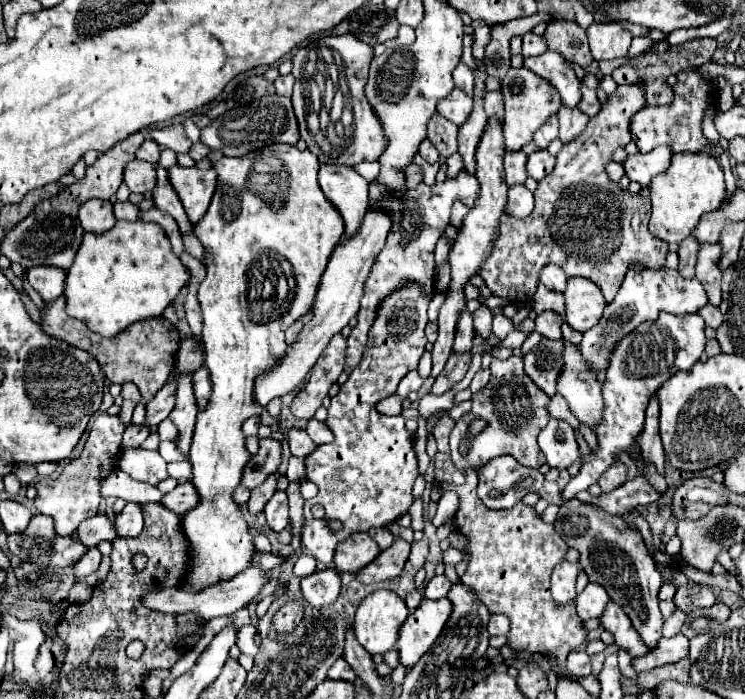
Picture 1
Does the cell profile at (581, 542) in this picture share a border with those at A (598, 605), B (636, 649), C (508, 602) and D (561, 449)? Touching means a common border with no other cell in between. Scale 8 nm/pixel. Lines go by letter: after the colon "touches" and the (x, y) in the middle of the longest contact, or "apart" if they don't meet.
A: touches (603, 588)
B: touches (631, 623)
C: touches (560, 536)
D: apart

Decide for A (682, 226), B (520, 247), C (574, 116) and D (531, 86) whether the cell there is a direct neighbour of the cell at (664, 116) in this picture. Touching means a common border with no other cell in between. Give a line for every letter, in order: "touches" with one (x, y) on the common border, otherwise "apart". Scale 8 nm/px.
A: touches (690, 151)
B: touches (630, 120)
C: apart
D: apart

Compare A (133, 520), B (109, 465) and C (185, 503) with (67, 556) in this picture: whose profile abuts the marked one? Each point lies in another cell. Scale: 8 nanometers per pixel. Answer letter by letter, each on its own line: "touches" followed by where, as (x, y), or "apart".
A: apart
B: touches (54, 526)
C: apart

